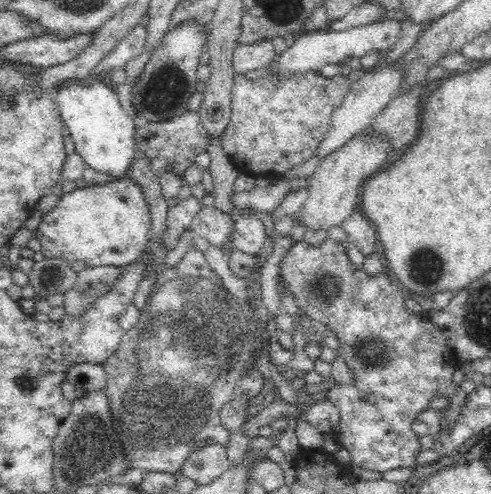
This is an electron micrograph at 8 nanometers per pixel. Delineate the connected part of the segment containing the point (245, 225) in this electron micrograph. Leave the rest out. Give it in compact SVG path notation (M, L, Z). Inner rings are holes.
M244 212L233 223L233 234L229 235L231 246L246 254L258 256L265 239L264 223L251 212Z

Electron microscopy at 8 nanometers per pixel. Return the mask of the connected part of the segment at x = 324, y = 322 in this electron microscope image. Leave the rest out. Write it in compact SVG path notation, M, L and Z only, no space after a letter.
M330 237L320 245L310 245L303 240L294 243L285 252L279 266L279 281L294 295L298 309L316 326L327 327L334 336L336 334L340 343L337 356L353 374L351 383L330 382L323 386L321 393L321 398L330 401L340 412L341 420L334 433L350 452L352 466L382 473L400 466L416 468L416 456L423 449L418 440L420 437L413 435L411 425L416 422L418 414L429 408L429 400L434 395L448 396L450 408L440 418L439 434L440 431L450 433L467 399L460 385L452 381L452 374L461 362L446 343L442 332L427 314L411 315L405 310L405 300L388 271L369 276L362 268L357 270L350 263L346 246Z

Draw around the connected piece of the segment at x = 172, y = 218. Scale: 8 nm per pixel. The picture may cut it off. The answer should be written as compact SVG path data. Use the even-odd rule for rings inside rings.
M191 195L186 199L171 202L170 208L167 210L167 225L165 226L167 229L163 232L161 244L165 248L174 248L184 230L191 228L192 221L202 207L199 200Z

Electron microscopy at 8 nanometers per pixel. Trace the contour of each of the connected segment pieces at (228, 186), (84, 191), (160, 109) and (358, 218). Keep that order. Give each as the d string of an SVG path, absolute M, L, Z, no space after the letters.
M212 138L207 142L207 152L211 156L209 172L213 176L213 206L223 213L231 213L233 209L232 201L230 201L230 196L233 194L232 186L241 170L223 151L218 139Z
M130 178L111 180L104 185L88 184L84 188L77 188L64 193L58 200L56 207L35 219L32 230L41 244L43 255L48 258L65 260L76 273L93 268L94 266L116 266L135 263L149 242L151 228L151 212L145 203L140 187Z
M188 20L188 22L182 22L182 24L172 27L164 35L162 44L158 45L155 50L151 52L150 58L144 65L143 71L135 80L135 86L132 92L132 106L134 106L134 110L136 110L136 118L134 119L134 126L136 128L141 126L142 123L168 120L188 111L187 102L196 91L196 84L198 82L196 77L196 67L200 62L198 57L201 52L205 51L207 34L208 32L206 32L206 34L203 33L203 28L201 28L195 20Z
M356 207L352 214L341 224L341 227L350 236L350 240L359 248L364 257L374 251L375 248L380 248L380 244L374 244L377 228L360 208Z

